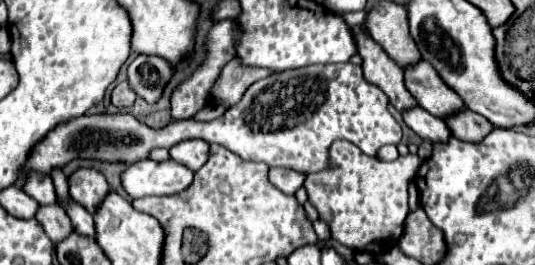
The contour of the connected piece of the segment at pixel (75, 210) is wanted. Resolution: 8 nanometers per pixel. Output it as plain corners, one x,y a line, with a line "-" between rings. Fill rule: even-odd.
68,202
64,206
64,210
68,212
72,224
74,224
74,232
82,234
82,236
90,236
90,238
96,238
96,226
94,226
94,218
92,214
88,214
80,204
76,202

